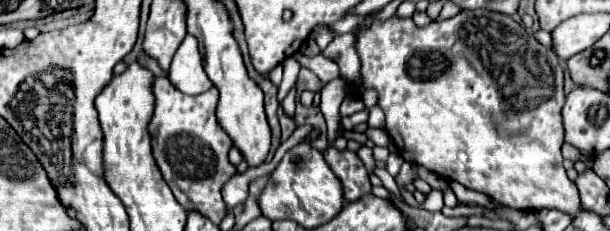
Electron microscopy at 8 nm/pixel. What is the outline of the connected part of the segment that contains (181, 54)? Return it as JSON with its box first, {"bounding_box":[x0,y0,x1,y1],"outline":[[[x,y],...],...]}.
{"bounding_box":[169,34,213,96],"outline":[[[189,34],[185,36],[185,40],[181,42],[179,50],[173,56],[169,80],[173,82],[177,90],[181,90],[183,94],[193,94],[193,96],[213,86],[213,82],[209,82],[203,70],[203,60],[197,48],[197,40]]]}

